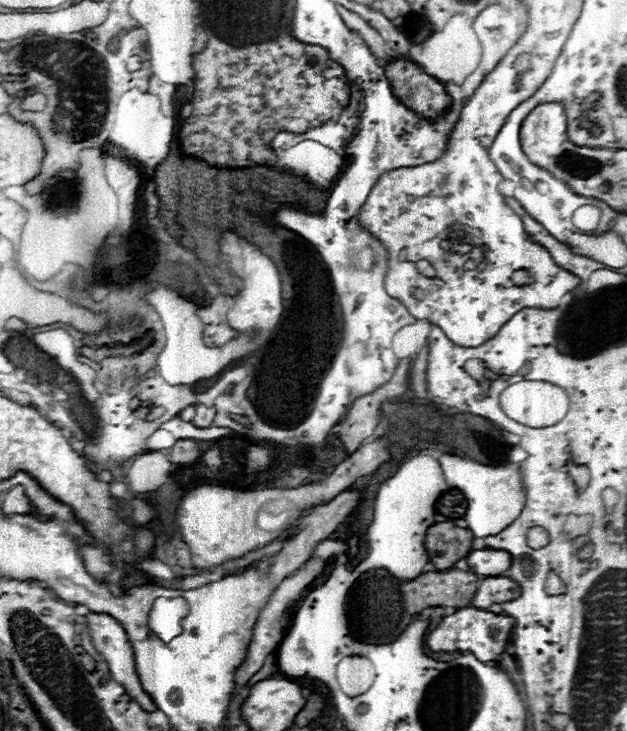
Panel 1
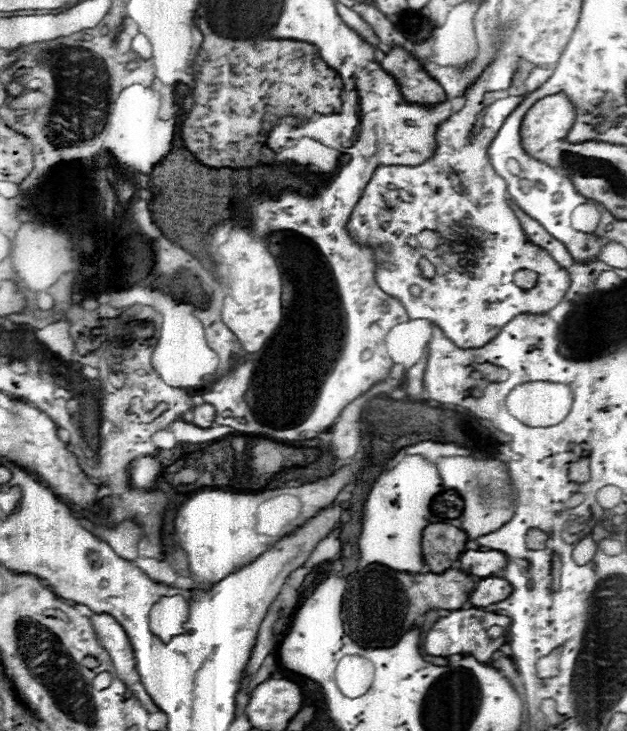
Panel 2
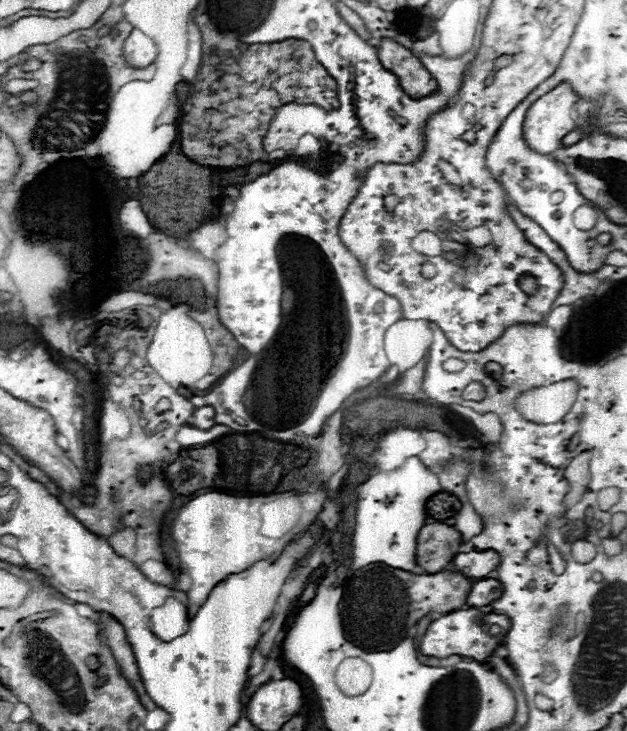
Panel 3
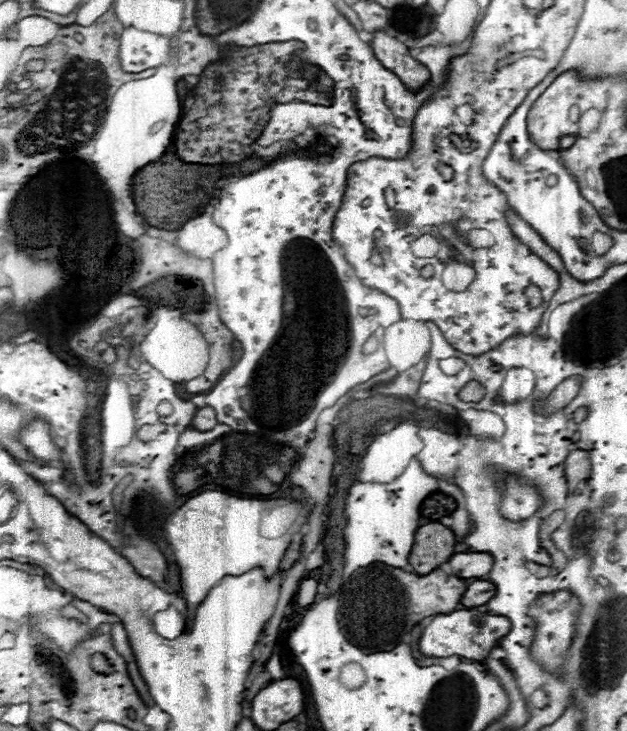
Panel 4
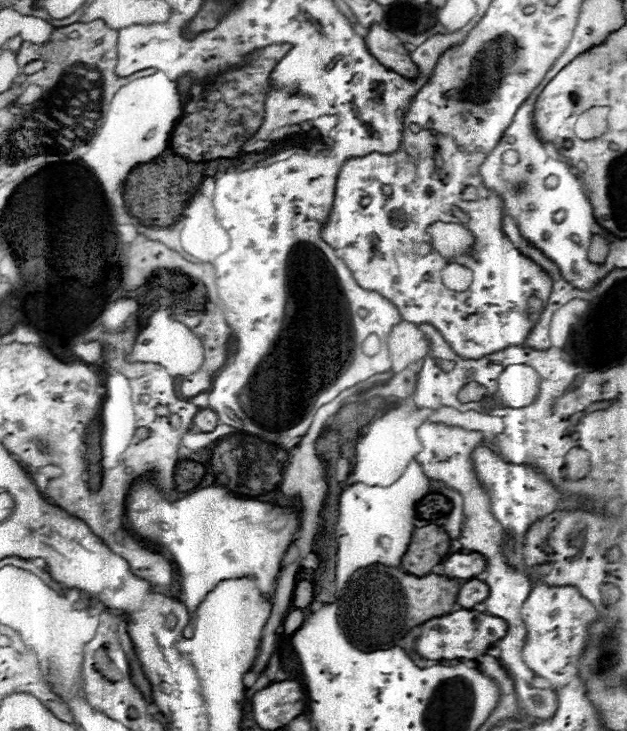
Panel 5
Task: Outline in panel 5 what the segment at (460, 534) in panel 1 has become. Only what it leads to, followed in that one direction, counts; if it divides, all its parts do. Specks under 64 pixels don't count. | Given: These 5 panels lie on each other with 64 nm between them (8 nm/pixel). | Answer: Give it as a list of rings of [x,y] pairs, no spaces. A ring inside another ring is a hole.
[[[436,524],[414,528],[412,540],[408,544],[406,554],[402,556],[400,566],[408,574],[424,576],[448,556],[448,548],[450,538],[444,528]]]

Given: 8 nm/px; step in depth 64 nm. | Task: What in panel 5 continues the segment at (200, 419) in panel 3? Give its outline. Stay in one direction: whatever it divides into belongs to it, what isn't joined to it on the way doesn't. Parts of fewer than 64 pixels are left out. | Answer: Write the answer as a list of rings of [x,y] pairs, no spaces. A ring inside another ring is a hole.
[[[210,408],[198,410],[198,414],[194,416],[194,428],[200,432],[212,432],[216,426],[218,426],[218,416]]]

